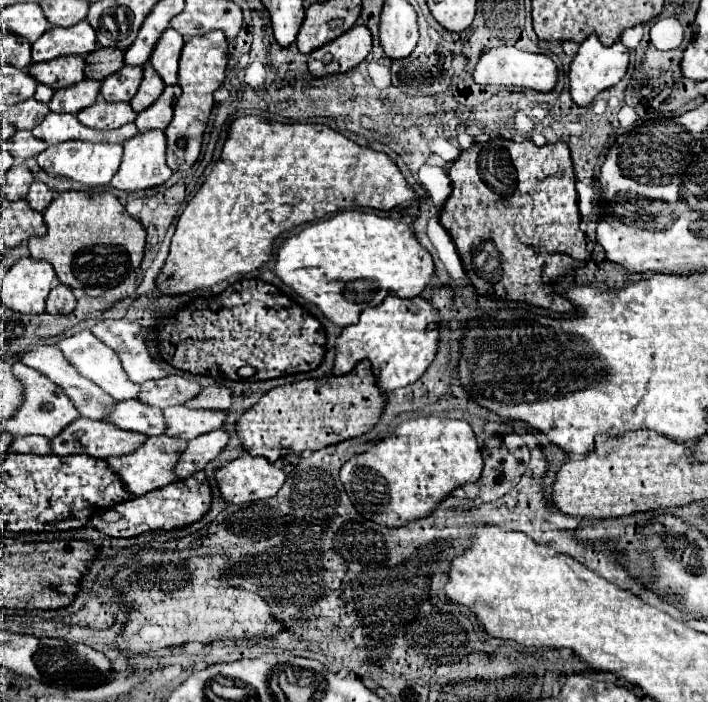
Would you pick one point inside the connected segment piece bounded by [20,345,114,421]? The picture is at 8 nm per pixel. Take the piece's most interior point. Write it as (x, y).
(90, 400)

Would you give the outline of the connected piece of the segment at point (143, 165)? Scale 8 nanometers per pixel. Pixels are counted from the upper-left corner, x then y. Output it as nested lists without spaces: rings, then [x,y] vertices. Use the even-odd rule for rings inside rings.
[[[144,131],[124,143],[124,157],[120,169],[110,185],[122,191],[140,191],[162,185],[172,175],[166,165],[166,139],[164,131]]]

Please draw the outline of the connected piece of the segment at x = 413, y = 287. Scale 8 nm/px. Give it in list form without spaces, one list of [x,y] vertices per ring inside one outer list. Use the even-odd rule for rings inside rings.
[[[340,211],[330,219],[306,225],[302,231],[286,237],[278,245],[278,255],[272,271],[296,295],[316,305],[328,321],[344,327],[350,323],[358,323],[358,315],[362,313],[362,309],[382,303],[386,295],[398,295],[402,299],[416,297],[430,283],[434,263],[430,253],[416,241],[406,217],[392,219],[364,211]]]

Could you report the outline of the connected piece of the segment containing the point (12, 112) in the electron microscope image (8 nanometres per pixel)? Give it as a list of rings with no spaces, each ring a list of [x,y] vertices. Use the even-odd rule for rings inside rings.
[[[30,97],[26,101],[20,101],[20,103],[12,105],[2,115],[2,123],[10,123],[16,129],[34,129],[48,113],[50,113],[48,103],[42,103],[34,97]]]

